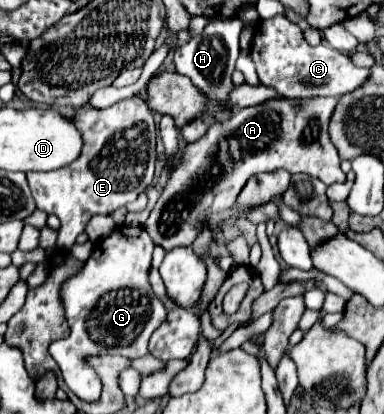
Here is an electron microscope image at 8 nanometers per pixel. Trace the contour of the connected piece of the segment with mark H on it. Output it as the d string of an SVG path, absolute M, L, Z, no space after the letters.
M211 19L211 23L207 23L207 27L201 35L197 35L187 45L183 45L175 51L177 73L187 75L199 91L205 91L211 97L211 113L207 113L203 119L215 121L219 111L227 103L227 93L231 91L231 85L233 85L231 73L235 69L235 61L239 55L241 27L243 27L243 23L239 19Z

